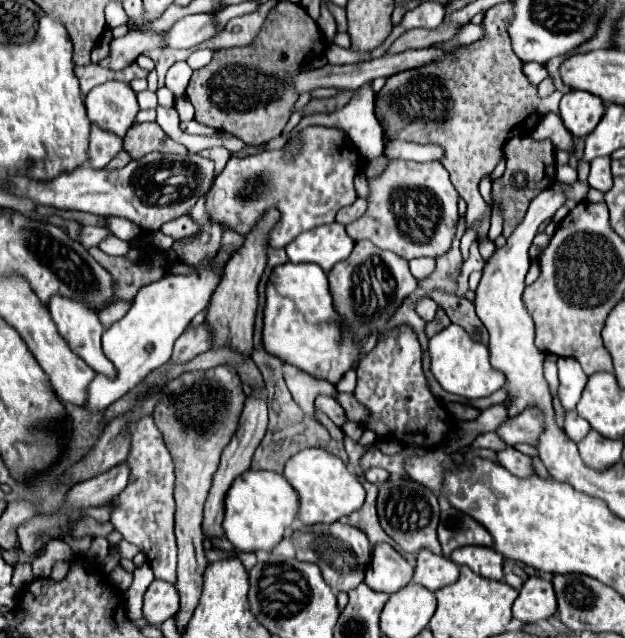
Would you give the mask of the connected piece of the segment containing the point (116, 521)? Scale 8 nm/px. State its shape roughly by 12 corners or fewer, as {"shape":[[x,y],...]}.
{"shape":[[154,420],[130,428],[112,524],[176,584],[174,462]]}

